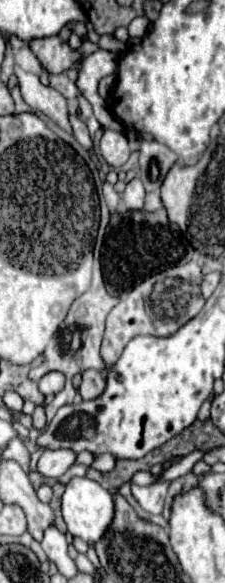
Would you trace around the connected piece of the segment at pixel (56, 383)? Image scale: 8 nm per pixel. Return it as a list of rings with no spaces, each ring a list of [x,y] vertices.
[[[51,371],[51,373],[47,373],[45,377],[41,377],[41,381],[39,381],[39,391],[41,391],[43,395],[57,395],[57,393],[63,389],[63,385],[65,385],[63,373]]]

